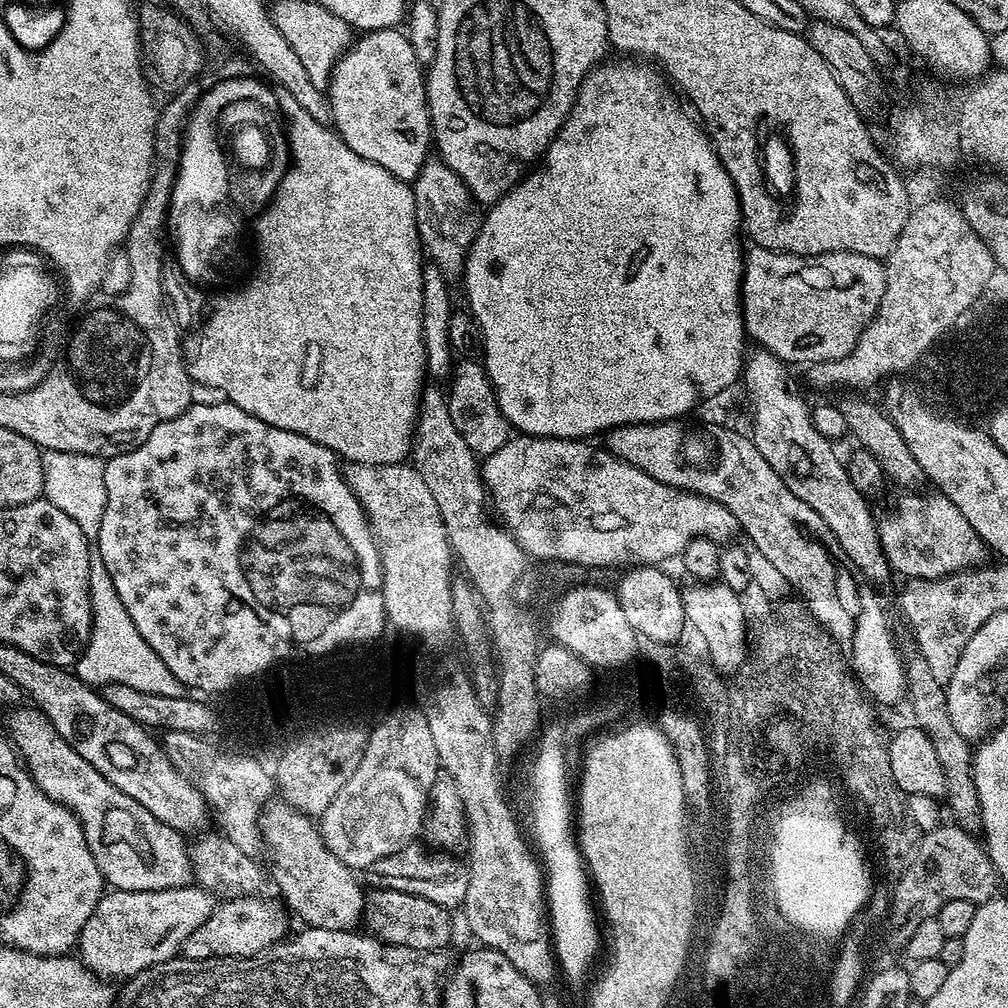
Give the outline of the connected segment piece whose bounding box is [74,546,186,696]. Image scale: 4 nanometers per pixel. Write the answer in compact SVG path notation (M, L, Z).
M89 547L88 562L90 564L90 602L92 603L92 631L88 633L88 643L84 651L76 659L75 675L86 684L107 686L125 684L134 690L149 692L158 696L183 696L184 685L166 670L166 662L150 650L146 638L138 634L138 626L130 622L130 614L126 614L126 606L122 606L122 598L118 598L118 590L114 590L114 582L110 582L110 574L100 557L96 547Z

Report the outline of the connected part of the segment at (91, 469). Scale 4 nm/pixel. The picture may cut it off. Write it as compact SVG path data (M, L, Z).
M73 452L43 453L44 457L44 491L43 495L58 510L70 514L78 522L82 534L89 542L98 538L102 526L102 510L106 506L106 482L104 481L105 461L98 456L74 454Z

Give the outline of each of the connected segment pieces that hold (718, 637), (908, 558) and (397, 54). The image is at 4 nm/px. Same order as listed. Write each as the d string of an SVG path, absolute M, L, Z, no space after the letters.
M700 582L684 588L685 623L701 631L708 643L711 664L721 673L740 670L748 658L748 641L744 614L741 610L741 595L730 590L723 582Z
M942 494L935 495L904 496L897 502L896 509L885 520L879 521L880 545L886 554L891 571L896 574L901 572L904 578L943 580L946 576L954 576L973 566L983 565L985 563L983 560L990 556L984 539L976 533L974 526L970 526L970 522L966 522L962 510L958 510L958 506L954 506L954 502L950 502L950 498L946 498Z
M396 28L363 33L336 61L326 95L332 107L331 123L340 139L362 158L382 166L399 180L412 182L429 159L428 146L433 143L432 120L428 116L428 99L424 93L425 77L407 35Z

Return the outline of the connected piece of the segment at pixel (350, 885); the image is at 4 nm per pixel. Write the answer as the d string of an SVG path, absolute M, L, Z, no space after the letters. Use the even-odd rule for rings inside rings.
M272 802L267 805L261 811L258 817L258 823L260 826L260 834L262 837L262 844L265 849L269 848L268 856L272 859L272 872L270 868L270 876L276 879L276 884L280 887L279 895L283 898L283 901L287 904L287 907L291 909L293 912L296 911L298 915L301 916L305 921L303 922L305 925L311 926L313 928L321 928L322 930L342 930L343 932L355 929L357 927L356 923L363 921L366 916L366 892L365 889L360 889L360 884L356 881L357 873L346 866L346 862L342 862L338 858L334 856L334 854L330 854L330 850L326 846L326 842L320 837L320 829L317 827L315 823L309 817L305 816L304 813L299 812L297 808L292 808L289 804L285 804L283 802Z

